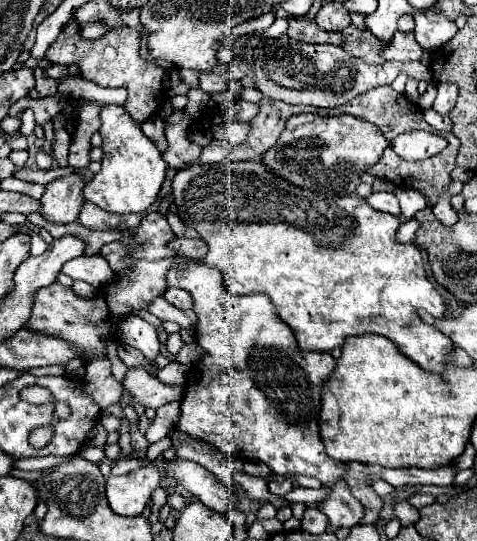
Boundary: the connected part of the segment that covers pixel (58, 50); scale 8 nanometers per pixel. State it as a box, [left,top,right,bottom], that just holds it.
[45,21,165,123]

